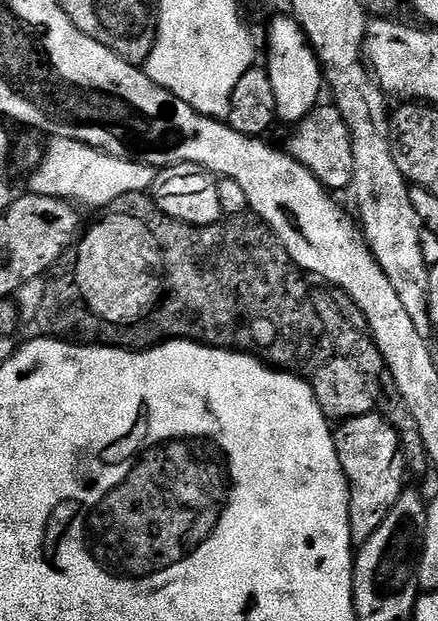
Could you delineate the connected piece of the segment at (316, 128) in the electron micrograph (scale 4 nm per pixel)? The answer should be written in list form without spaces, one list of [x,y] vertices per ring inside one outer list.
[[[320,104],[294,123],[289,153],[328,191],[347,190],[353,180],[353,144],[351,133],[333,104]]]

